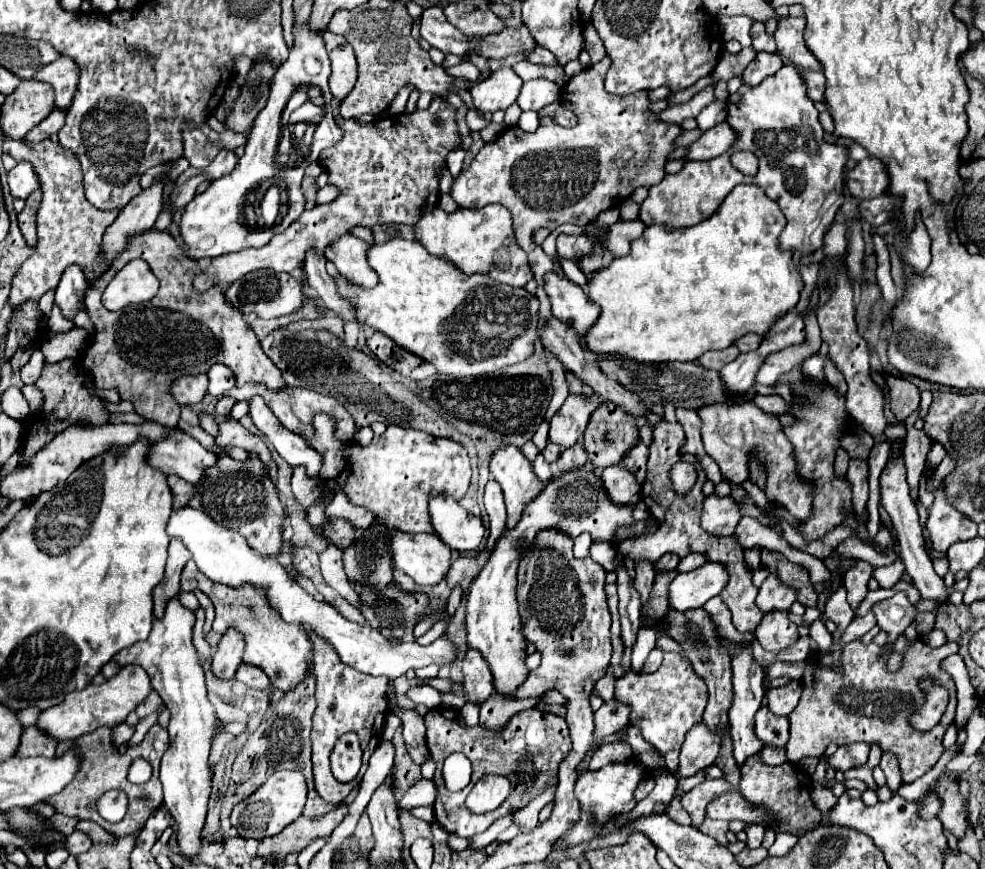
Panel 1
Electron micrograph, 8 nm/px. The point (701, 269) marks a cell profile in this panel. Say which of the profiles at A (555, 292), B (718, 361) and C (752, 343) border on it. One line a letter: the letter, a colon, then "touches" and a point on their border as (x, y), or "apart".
A: touches (597, 316)
B: touches (713, 349)
C: touches (747, 334)

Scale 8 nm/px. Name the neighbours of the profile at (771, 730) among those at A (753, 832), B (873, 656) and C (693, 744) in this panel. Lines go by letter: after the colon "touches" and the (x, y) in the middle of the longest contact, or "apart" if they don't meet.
A: apart
B: touches (788, 732)
C: apart

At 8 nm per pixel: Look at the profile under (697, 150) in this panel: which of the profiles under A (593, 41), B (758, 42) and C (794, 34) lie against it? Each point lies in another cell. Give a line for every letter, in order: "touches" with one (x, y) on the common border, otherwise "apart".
A: apart
B: apart
C: apart

